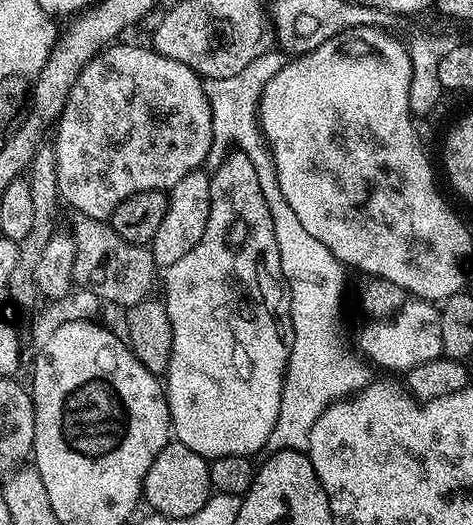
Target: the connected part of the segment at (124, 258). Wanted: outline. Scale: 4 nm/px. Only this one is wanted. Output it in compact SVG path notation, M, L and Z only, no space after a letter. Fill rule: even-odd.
M77 216L75 220L70 228L78 253L72 277L75 286L86 289L108 303L116 303L122 309L134 307L149 298L153 294L158 273L153 250L145 244L124 241L107 220L86 216Z

